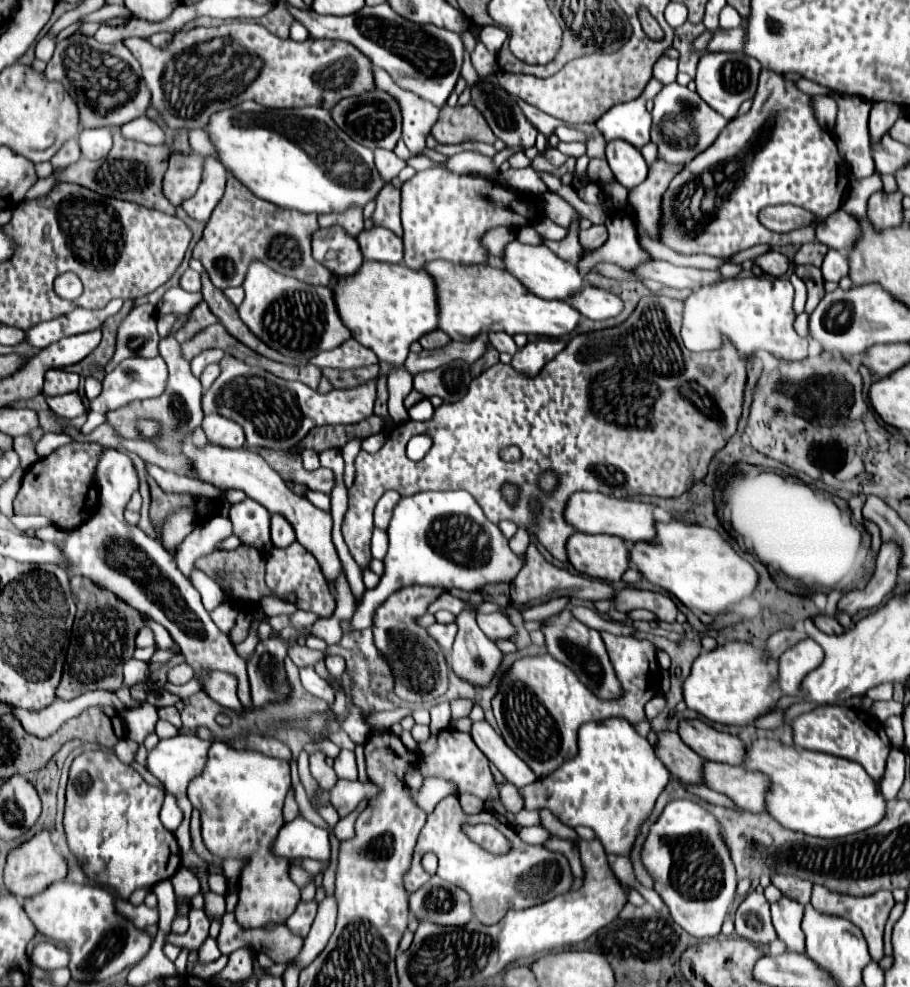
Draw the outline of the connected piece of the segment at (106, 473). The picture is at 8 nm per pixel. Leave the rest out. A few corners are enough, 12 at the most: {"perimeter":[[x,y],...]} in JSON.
{"perimeter":[[107,449],[97,465],[103,507],[125,507],[139,489],[133,461]]}

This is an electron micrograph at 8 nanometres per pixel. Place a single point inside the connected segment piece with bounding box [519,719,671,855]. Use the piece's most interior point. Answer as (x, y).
(611, 786)

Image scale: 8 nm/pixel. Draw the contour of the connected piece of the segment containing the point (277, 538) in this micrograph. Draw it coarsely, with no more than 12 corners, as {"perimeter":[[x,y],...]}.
{"perimeter":[[281,515],[271,517],[271,543],[285,549],[295,541],[293,527]]}

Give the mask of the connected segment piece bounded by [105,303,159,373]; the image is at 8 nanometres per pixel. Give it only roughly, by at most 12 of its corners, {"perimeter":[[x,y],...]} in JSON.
{"perimeter":[[137,305],[117,327],[109,373],[127,357],[155,357],[157,307]]}

